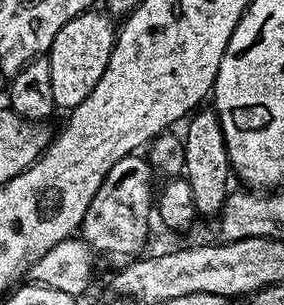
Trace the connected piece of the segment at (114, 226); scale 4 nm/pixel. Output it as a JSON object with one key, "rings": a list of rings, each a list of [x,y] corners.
{"rings":[[[132,154],[121,158],[113,165],[113,170],[105,174],[105,182],[97,186],[89,210],[81,225],[82,239],[87,241],[96,254],[111,252],[115,266],[130,264],[132,260],[144,255],[143,247],[147,244],[147,235],[153,224],[153,188],[151,192],[153,169],[146,155]]]}

